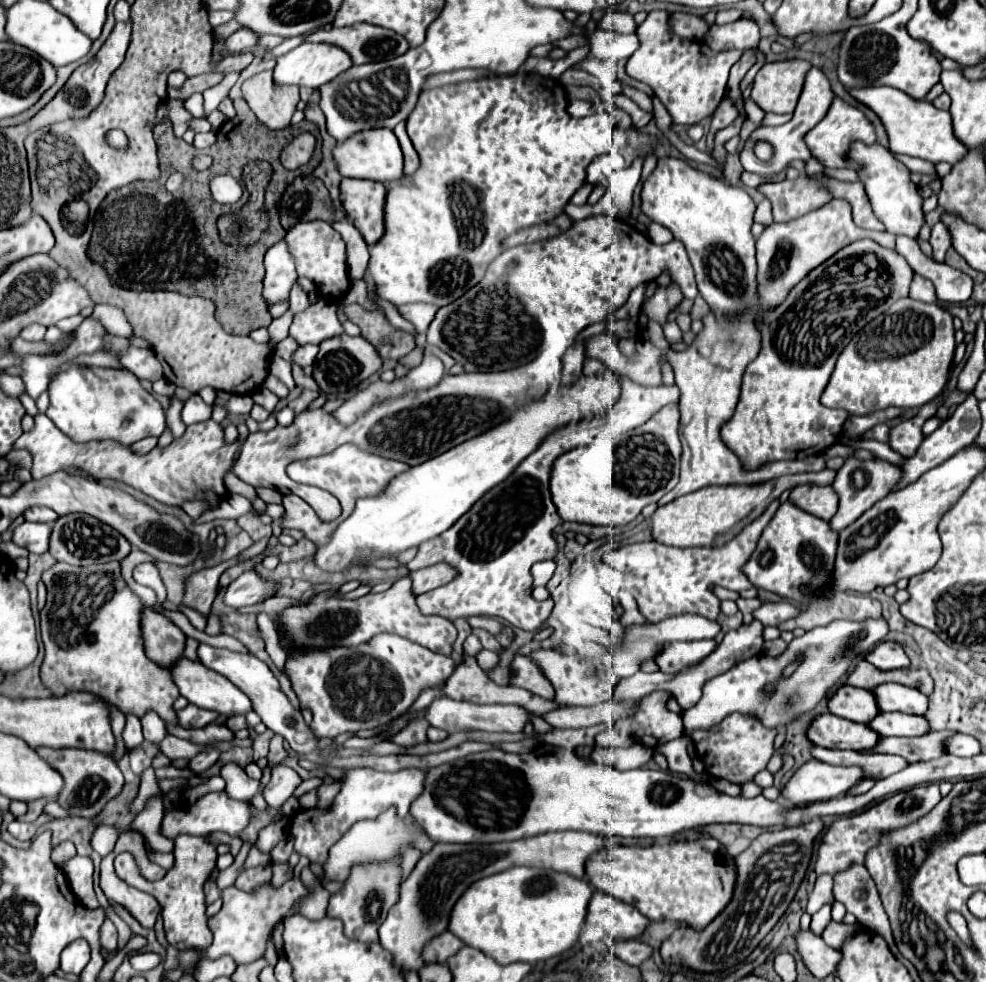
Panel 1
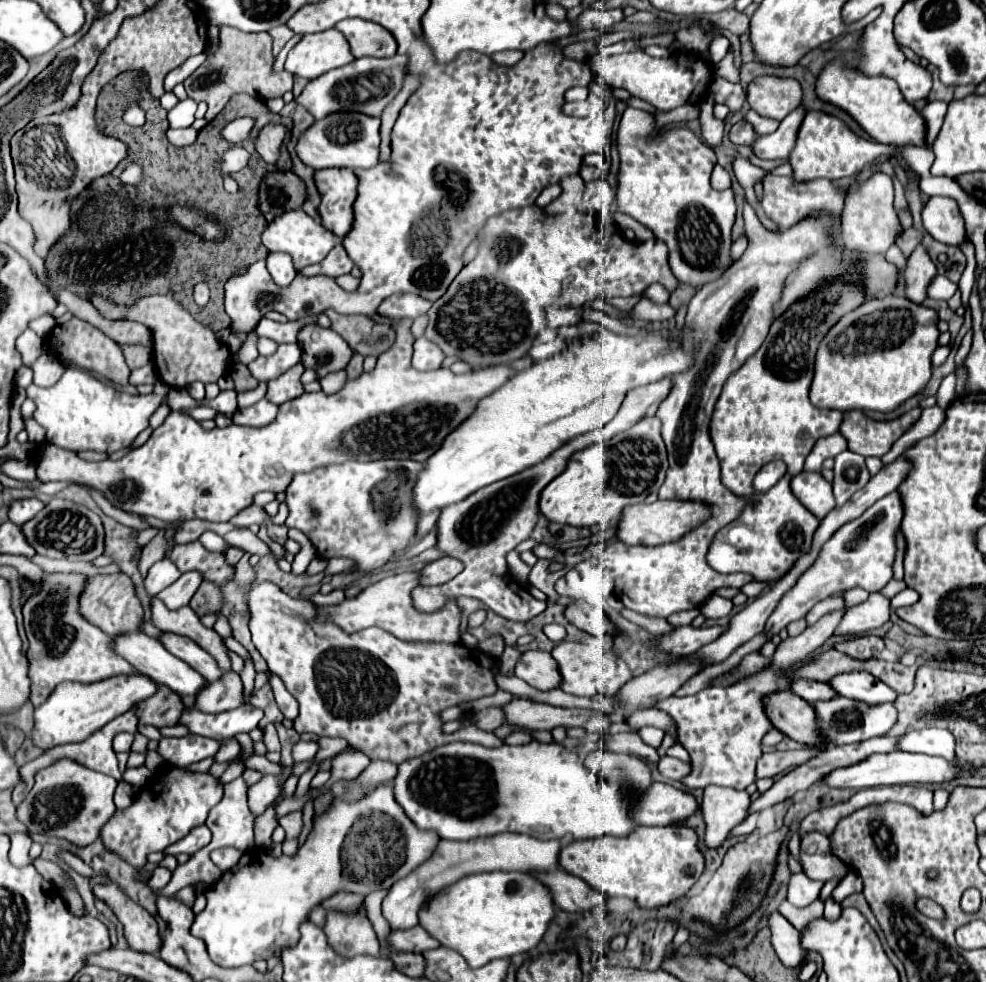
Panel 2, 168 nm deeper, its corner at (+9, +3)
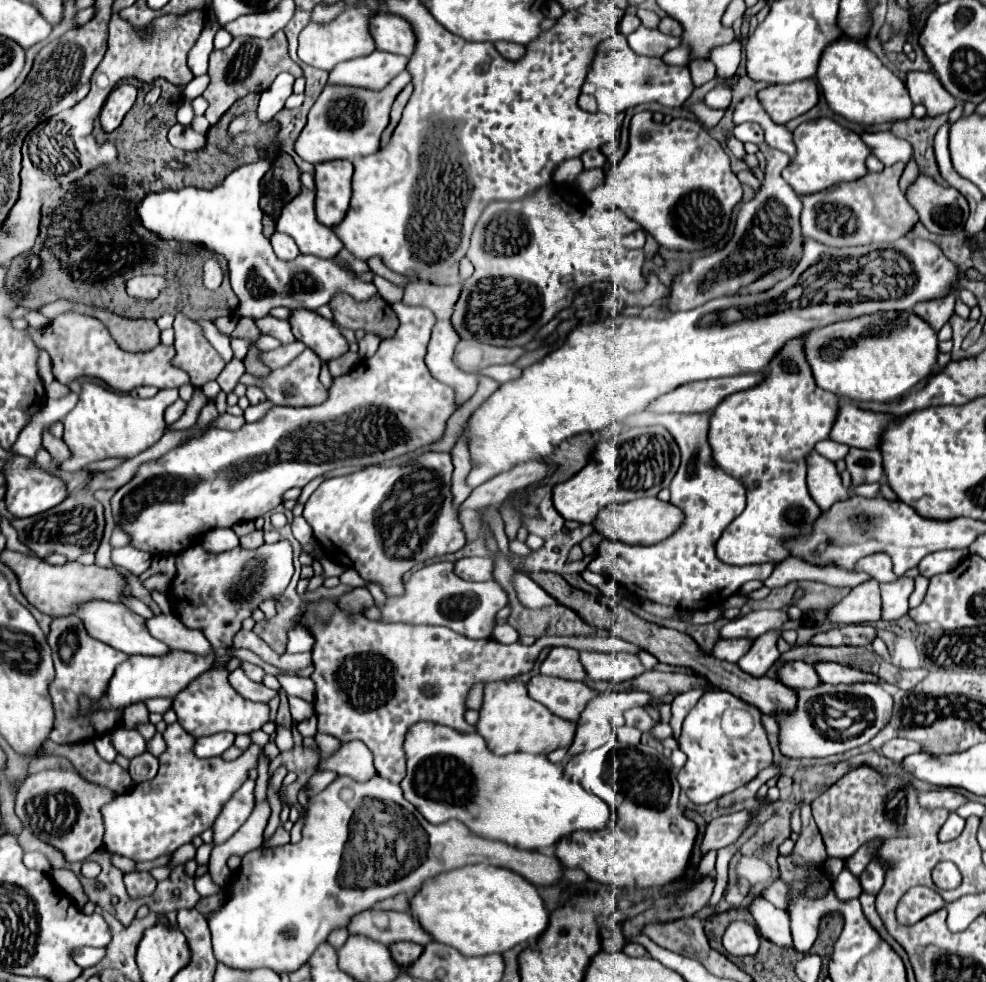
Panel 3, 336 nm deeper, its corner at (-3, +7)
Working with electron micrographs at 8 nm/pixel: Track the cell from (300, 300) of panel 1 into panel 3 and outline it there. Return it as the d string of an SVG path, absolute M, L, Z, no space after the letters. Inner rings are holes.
M274 232L272 238L270 238L272 246L274 246L274 252L280 260L294 260L296 256L300 256L300 250L296 246L296 242L290 238L290 236L284 236L280 232Z

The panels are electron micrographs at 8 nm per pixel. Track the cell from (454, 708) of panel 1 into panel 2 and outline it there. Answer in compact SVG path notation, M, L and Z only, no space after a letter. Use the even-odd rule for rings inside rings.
M514 700L504 706L504 714L512 726L532 730L552 730L560 724L568 728L570 726L588 728L588 722L596 712L584 708L556 708L532 700Z

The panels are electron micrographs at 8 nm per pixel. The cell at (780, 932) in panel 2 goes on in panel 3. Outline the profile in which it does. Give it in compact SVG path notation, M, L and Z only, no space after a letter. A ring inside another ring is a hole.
M756 898L750 906L750 912L756 920L758 932L774 942L780 948L794 948L790 932L790 916L786 910L778 910L764 898Z

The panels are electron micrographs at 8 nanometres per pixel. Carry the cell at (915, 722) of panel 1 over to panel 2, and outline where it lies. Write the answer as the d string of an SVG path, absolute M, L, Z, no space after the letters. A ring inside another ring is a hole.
M832 698L832 700L820 700L812 704L816 712L816 720L820 720L820 736L828 740L828 746L842 746L852 744L876 736L884 736L896 722L896 708L894 704L864 704L860 700L848 700L848 698Z

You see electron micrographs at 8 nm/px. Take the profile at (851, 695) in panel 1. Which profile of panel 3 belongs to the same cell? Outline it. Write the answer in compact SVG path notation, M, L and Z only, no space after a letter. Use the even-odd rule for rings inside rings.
M788 664L788 668L780 668L780 680L782 684L788 684L790 688L816 688L822 684L816 668L810 664Z

